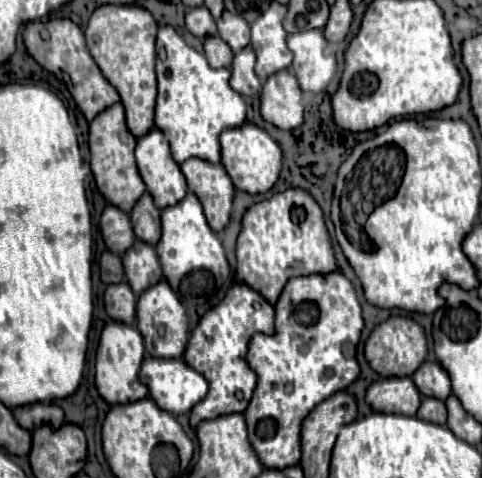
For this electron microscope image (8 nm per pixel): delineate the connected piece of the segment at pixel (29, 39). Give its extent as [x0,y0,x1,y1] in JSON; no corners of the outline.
[24,18,120,122]

